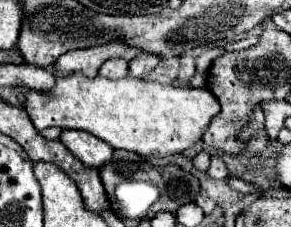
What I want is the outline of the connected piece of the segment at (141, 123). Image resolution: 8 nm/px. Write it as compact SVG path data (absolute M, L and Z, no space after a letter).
M82 73L56 77L52 93L30 89L24 107L38 131L48 127L80 129L100 137L114 149L134 151L142 157L166 157L190 149L200 141L210 119L220 113L218 99L206 87L174 87L136 77L110 81L98 75L90 79Z

